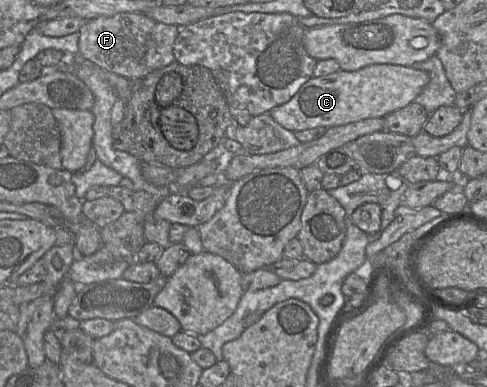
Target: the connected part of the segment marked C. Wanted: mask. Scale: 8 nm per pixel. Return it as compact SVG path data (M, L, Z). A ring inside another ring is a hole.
M373 64L353 72L339 70L310 78L288 102L273 108L269 114L290 131L329 128L368 118L384 118L414 102L429 80L426 71L392 64Z

